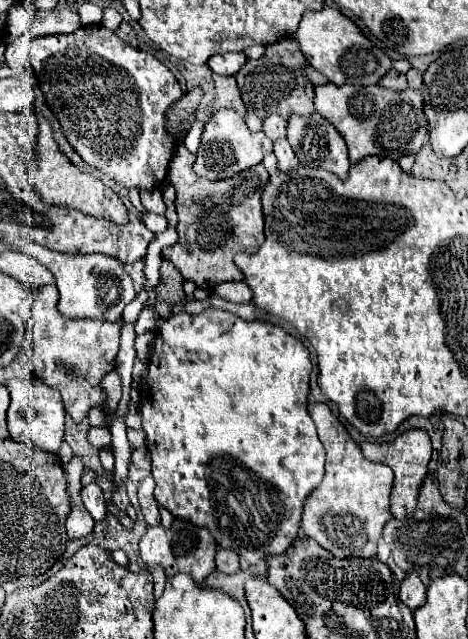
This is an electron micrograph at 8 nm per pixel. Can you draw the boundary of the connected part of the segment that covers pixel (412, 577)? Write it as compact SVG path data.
M409 573L403 583L401 583L401 601L411 609L415 611L423 601L425 601L425 585L421 583L419 575L417 573Z

